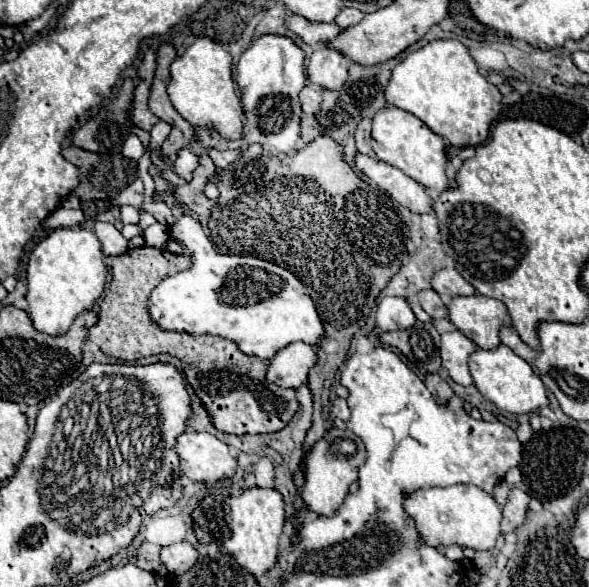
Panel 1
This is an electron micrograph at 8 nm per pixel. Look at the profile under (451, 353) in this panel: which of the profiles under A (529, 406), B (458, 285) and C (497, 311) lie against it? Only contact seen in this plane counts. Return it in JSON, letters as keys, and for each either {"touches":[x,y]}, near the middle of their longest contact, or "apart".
{"A":{"touches":[468,366]},"B":"apart","C":{"touches":[467,336]}}

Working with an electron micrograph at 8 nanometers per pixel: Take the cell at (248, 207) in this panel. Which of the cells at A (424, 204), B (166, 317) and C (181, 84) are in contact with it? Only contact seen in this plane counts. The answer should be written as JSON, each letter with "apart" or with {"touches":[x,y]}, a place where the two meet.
{"A":{"touches":[386,193]},"B":{"touches":[307,294]},"C":{"touches":[175,108]}}

